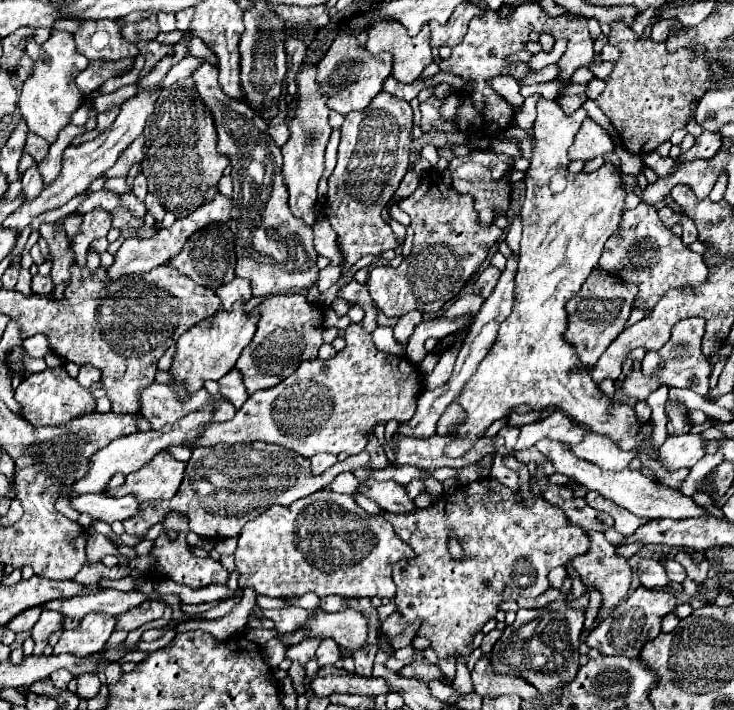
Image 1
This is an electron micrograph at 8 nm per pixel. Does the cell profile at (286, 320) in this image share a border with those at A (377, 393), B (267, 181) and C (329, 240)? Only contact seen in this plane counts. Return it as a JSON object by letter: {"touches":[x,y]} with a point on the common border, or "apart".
{"A":{"touches":[284,379]},"B":{"touches":[284,293]},"C":"apart"}

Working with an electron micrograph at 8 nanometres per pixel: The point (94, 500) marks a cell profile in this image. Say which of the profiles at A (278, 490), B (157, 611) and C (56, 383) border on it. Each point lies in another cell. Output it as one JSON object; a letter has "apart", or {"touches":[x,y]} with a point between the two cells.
{"A":{"touches":[134,515]},"B":"apart","C":"apart"}

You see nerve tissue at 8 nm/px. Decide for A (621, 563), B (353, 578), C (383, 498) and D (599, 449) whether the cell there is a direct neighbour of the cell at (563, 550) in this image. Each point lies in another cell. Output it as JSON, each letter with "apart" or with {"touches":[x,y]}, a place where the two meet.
{"A":{"touches":[586,549]},"B":{"touches":[400,559]},"C":{"touches":[398,513]},"D":"apart"}

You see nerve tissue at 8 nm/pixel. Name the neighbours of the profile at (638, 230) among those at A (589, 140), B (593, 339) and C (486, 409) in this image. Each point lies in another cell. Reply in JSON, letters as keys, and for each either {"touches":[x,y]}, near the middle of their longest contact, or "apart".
{"A":"apart","B":{"touches":[623,279]},"C":{"touches":[610,237]}}

